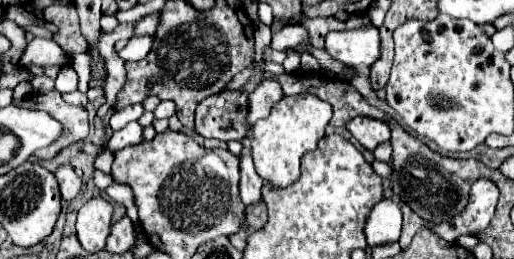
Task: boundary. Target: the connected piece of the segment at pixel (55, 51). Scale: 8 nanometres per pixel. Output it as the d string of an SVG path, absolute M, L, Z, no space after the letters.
M37 36L27 43L27 47L20 58L19 64L26 68L30 65L37 65L41 67L72 66L70 62L64 62L62 48L58 48L58 44L54 44L54 40Z

